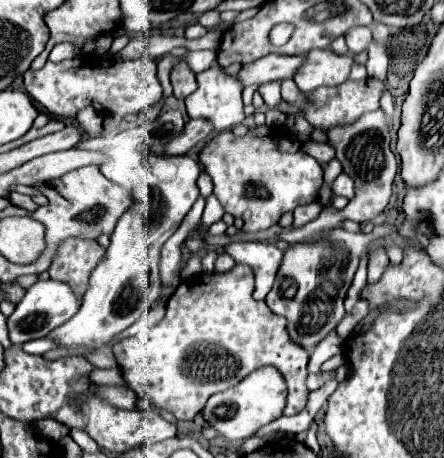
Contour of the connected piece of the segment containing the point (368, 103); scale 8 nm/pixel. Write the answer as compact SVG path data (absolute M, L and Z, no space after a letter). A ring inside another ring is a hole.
M366 78L366 80L358 80L352 82L348 80L346 84L340 86L332 86L332 88L318 88L314 92L302 92L300 88L296 88L294 80L284 80L282 82L282 100L288 102L290 106L298 108L298 112L304 114L304 118L314 126L314 128L322 128L324 132L328 132L334 126L346 126L346 124L354 124L354 120L358 120L364 112L372 112L378 110L380 104L380 94L384 90L384 84L376 78Z

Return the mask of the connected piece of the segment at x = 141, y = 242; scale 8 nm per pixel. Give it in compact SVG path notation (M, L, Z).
M156 154L150 156L148 168L150 178L146 184L146 196L140 198L138 190L134 192L134 206L130 206L118 220L110 236L106 256L90 276L90 288L84 294L80 310L66 324L48 334L58 346L88 346L98 350L144 316L160 296L160 250L162 244L178 230L184 216L200 196L196 180L202 168L190 156L162 158Z

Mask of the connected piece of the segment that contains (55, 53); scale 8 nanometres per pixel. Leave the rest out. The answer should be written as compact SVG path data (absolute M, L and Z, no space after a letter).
M62 42L62 44L56 44L56 46L52 48L52 52L50 52L48 60L52 60L52 62L60 62L60 60L72 58L72 56L76 56L76 54L78 54L78 52L76 52L76 48L74 48L72 44Z

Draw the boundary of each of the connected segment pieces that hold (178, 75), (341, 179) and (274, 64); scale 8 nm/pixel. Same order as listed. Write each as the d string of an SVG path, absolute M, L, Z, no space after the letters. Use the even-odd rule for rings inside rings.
M186 62L178 64L172 74L170 74L170 80L172 80L173 95L178 100L184 100L188 94L192 94L196 90L196 78L194 78L194 72L190 70L190 66Z
M340 174L340 176L334 180L334 194L336 194L336 196L352 198L352 196L354 196L354 182L352 182L352 178L346 176L346 174Z
M270 54L264 56L252 64L244 64L244 68L236 74L242 84L260 84L260 82L270 82L270 80L282 80L282 78L292 78L294 72L302 66L302 60L306 56L282 56L282 54Z

